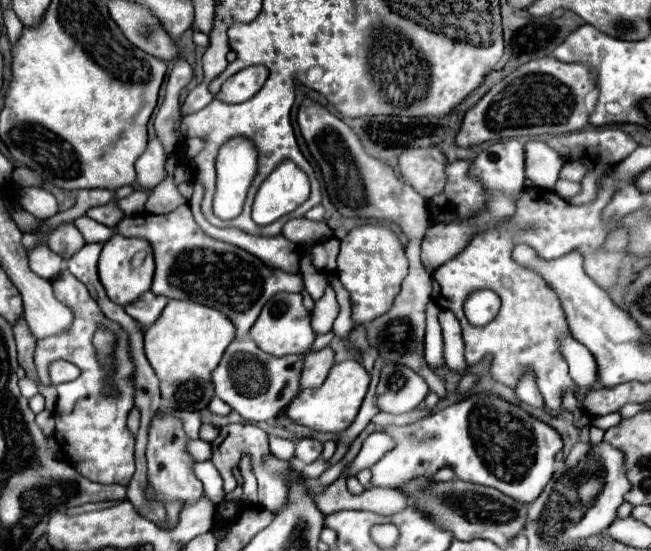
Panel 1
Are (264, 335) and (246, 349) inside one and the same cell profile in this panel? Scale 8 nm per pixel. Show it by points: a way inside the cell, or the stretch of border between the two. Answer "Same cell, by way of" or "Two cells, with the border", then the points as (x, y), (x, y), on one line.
Two cells, with the border (247, 337), (250, 337), (257, 344), (257, 347), (260, 347), (265, 353), (275, 357), (304, 354)

